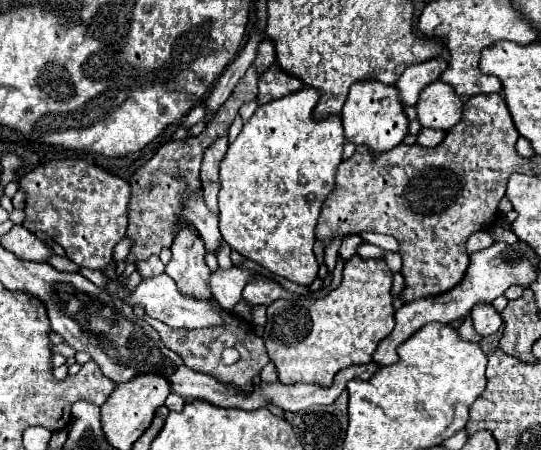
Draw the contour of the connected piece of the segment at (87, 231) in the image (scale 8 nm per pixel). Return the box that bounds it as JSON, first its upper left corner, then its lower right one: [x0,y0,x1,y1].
[19,159,131,270]

